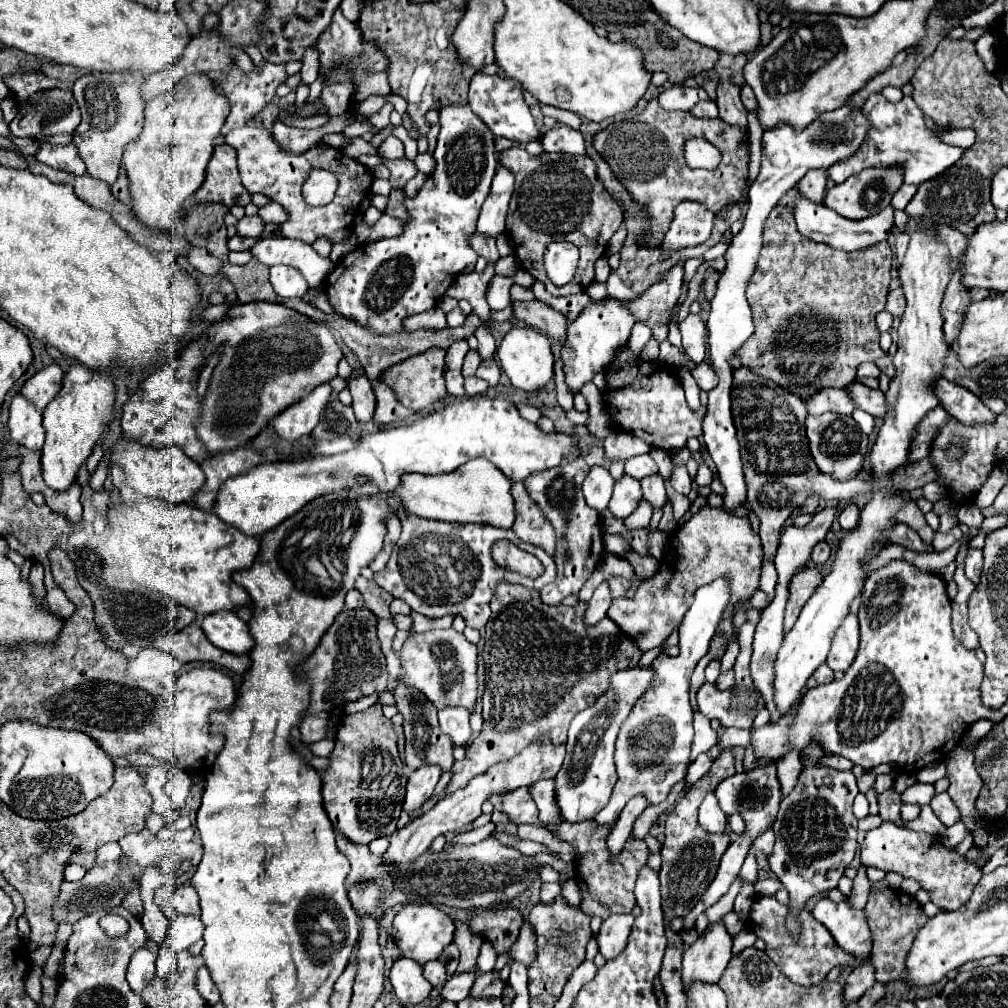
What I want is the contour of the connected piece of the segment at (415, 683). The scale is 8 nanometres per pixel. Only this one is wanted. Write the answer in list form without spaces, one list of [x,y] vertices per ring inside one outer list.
[[[436,629],[426,633],[410,633],[402,651],[402,681],[404,685],[420,691],[436,709],[464,707],[474,713],[478,699],[476,677],[476,645],[472,645],[462,633],[450,629]]]

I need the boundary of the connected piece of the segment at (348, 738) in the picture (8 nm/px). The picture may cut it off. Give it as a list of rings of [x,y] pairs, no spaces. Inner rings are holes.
[[[376,703],[360,713],[344,713],[334,743],[328,757],[330,765],[320,771],[322,803],[334,829],[356,843],[392,835],[402,811],[406,779],[400,779],[404,763],[398,755],[392,721],[382,715],[382,705]]]

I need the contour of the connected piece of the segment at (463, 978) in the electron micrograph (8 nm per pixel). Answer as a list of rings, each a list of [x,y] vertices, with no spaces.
[[[462,973],[462,975],[452,975],[446,985],[440,991],[440,997],[444,1001],[460,1003],[462,999],[468,997],[468,989],[472,989],[472,983],[476,981],[476,973]]]

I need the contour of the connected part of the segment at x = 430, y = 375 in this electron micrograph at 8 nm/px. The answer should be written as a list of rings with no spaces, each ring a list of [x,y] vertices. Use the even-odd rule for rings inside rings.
[[[430,349],[428,353],[420,353],[416,357],[410,357],[408,361],[392,365],[392,369],[388,369],[378,381],[388,385],[406,409],[422,411],[422,409],[426,409],[426,405],[432,405],[446,395],[442,365],[444,365],[444,351],[442,349]]]

